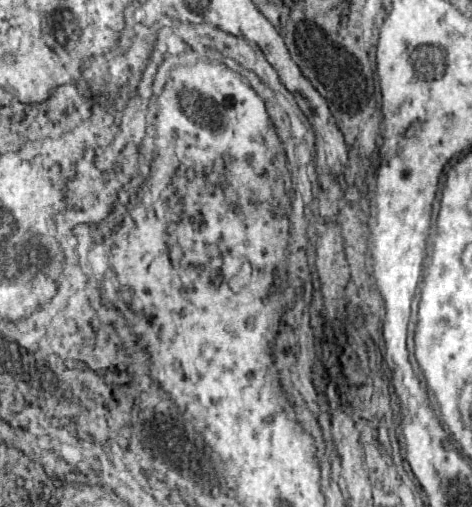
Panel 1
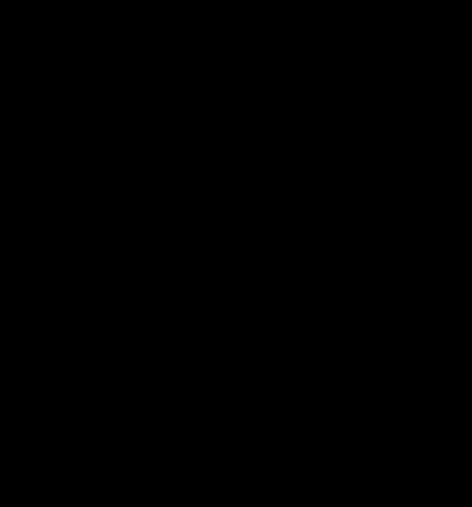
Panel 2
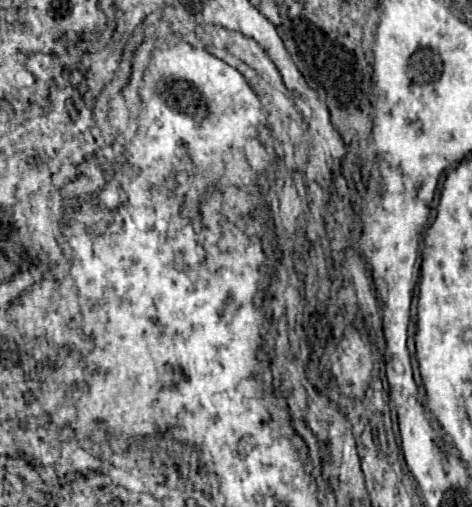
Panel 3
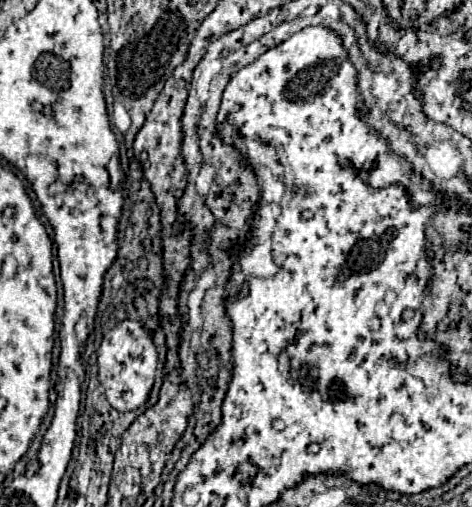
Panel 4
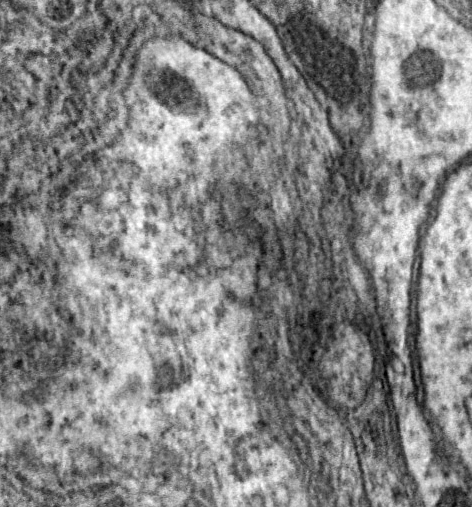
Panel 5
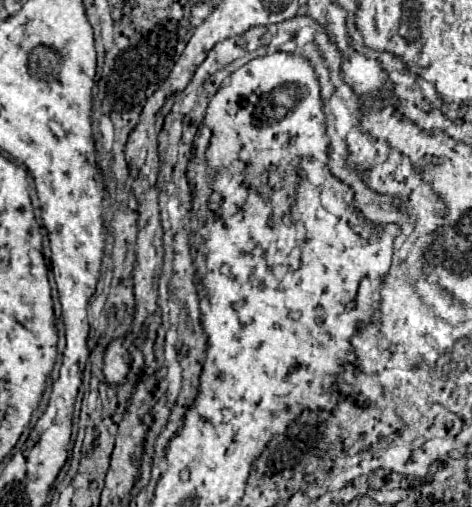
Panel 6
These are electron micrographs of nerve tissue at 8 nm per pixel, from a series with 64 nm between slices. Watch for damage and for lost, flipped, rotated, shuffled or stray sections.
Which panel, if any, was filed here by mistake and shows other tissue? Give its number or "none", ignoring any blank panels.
none

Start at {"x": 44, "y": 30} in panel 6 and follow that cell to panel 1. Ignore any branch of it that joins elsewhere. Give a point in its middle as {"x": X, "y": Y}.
{"x": 440, "y": 71}

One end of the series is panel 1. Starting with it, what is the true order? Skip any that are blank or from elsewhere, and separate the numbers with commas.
1, 6, 3, 5, 4

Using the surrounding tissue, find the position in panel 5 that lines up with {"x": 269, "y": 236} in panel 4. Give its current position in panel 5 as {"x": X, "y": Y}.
{"x": 202, "y": 236}

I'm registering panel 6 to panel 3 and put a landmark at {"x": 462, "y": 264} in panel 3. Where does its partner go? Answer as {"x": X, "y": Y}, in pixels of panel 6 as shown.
{"x": 9, "y": 264}

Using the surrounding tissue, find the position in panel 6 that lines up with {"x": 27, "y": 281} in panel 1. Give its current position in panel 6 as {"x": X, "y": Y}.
{"x": 444, "y": 281}

